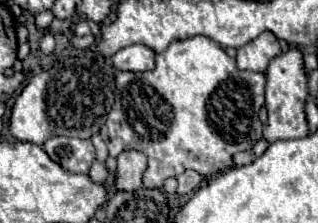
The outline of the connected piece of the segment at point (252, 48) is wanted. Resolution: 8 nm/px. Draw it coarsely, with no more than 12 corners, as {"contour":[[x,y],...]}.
{"contour":[[267,30],[237,50],[239,70],[265,72],[281,54]]}

